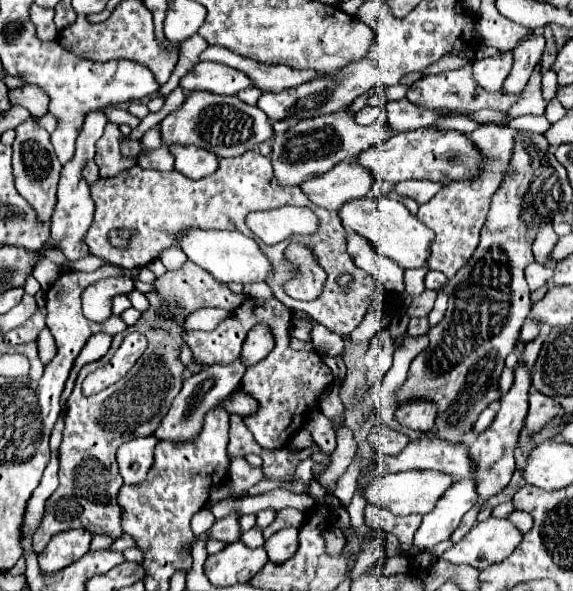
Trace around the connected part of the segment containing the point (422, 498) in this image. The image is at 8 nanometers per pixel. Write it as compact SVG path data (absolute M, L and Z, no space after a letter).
M409 471L409 473L391 473L391 475L377 475L373 477L363 489L361 495L365 497L365 501L369 505L377 505L383 507L387 511L391 511L393 515L425 515L433 509L433 505L439 501L441 493L445 493L445 489L449 489L449 485L453 485L453 477L449 477L447 473L417 473L417 471Z

